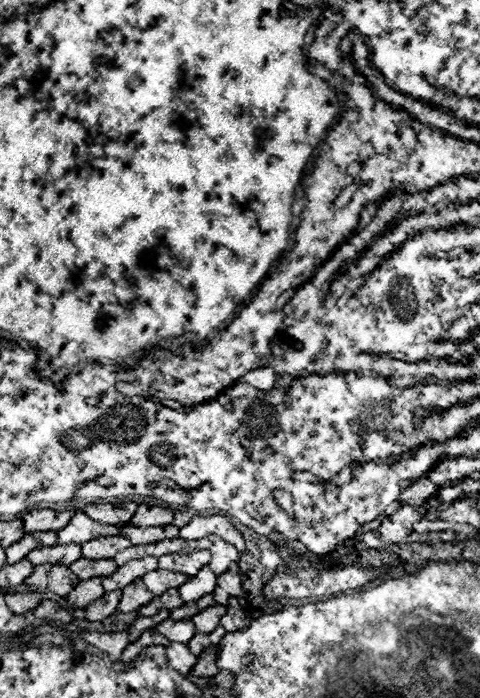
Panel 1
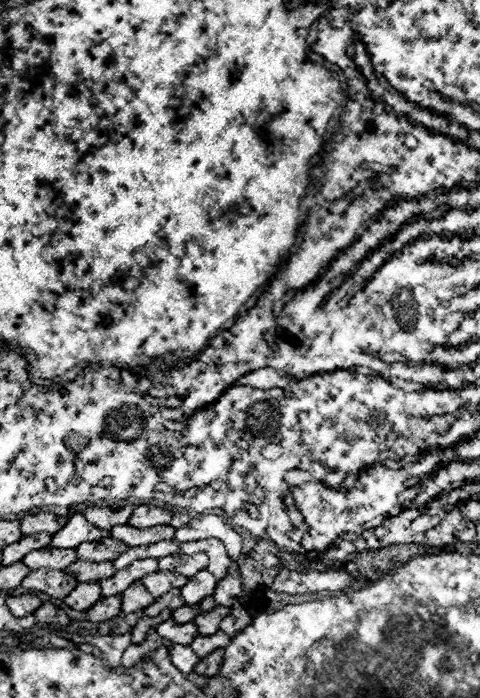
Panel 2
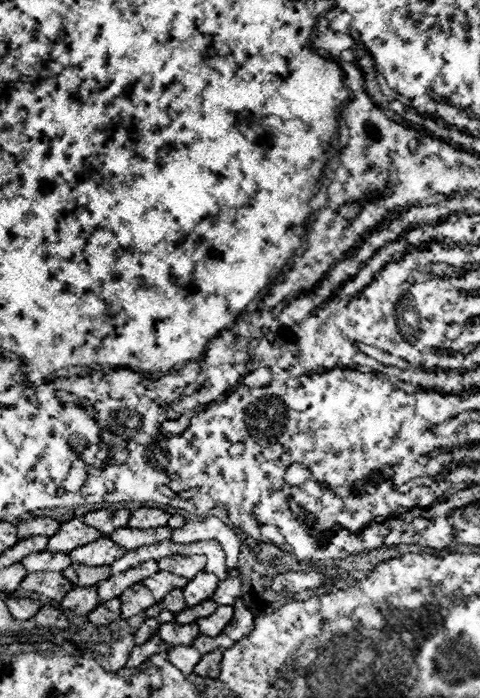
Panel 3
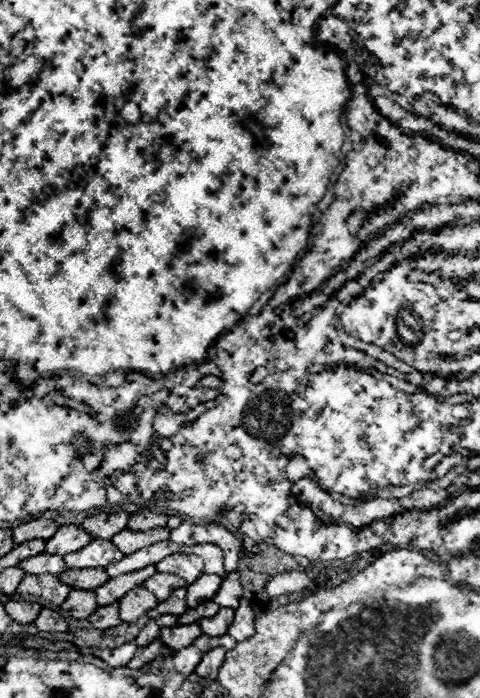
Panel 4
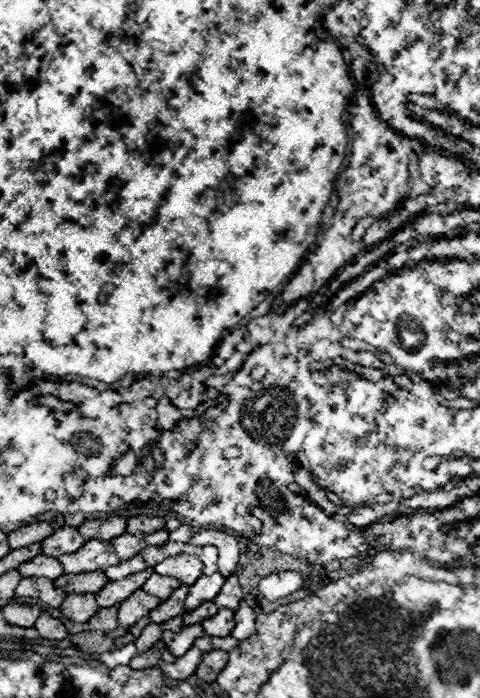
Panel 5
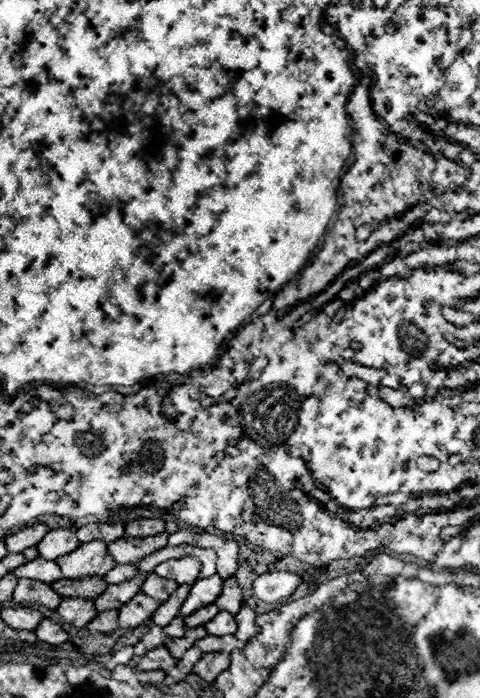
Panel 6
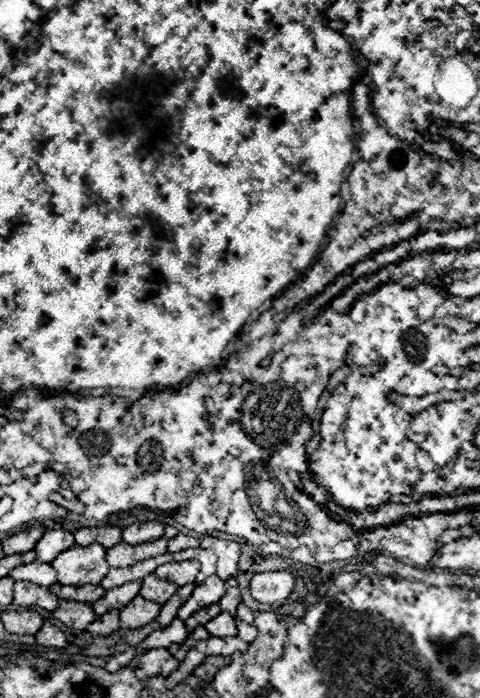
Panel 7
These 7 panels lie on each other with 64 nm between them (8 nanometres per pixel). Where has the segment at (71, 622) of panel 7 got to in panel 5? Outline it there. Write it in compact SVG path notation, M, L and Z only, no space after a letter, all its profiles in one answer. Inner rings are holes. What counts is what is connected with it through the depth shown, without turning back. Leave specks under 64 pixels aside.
M68 594L60 606L60 612L76 622L76 624L84 624L92 618L92 614L96 614L98 606L92 594Z

